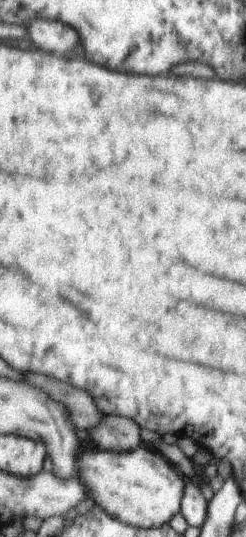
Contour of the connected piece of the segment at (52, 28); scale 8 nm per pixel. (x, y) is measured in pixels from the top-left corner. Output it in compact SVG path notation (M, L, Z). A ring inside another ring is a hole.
M34 20L28 28L30 32L30 38L32 42L40 48L40 50L46 50L46 52L58 52L58 54L64 54L64 52L70 52L78 46L80 38L78 34L60 24L60 22L54 22L47 20Z

